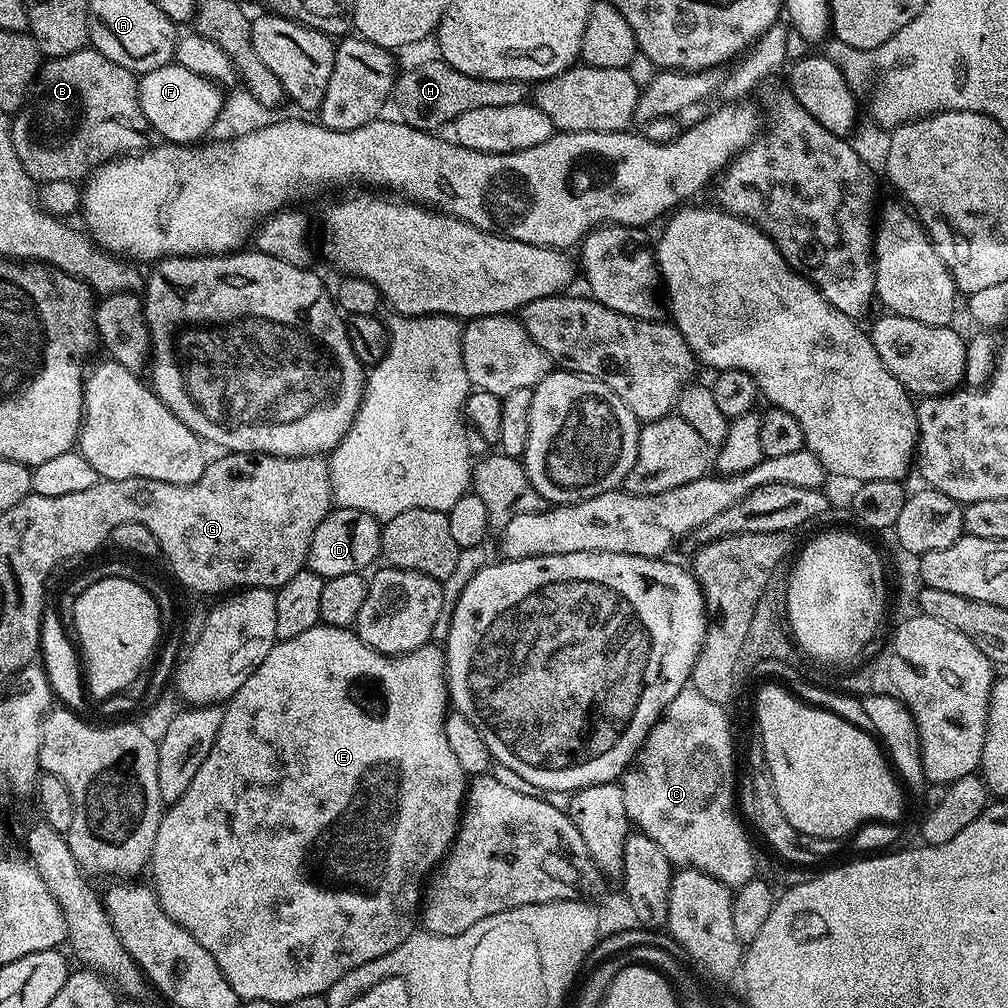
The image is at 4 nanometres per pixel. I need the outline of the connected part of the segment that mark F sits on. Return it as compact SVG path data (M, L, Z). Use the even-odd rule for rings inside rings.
M175 62L143 73L138 83L142 114L146 114L153 133L170 144L191 146L203 141L211 133L226 97L220 84Z

